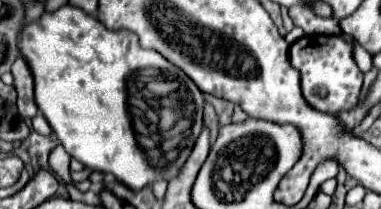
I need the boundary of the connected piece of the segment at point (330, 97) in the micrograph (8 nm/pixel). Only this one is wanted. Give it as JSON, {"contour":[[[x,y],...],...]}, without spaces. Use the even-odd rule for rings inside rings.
{"contour":[[[306,35],[290,45],[290,63],[302,75],[304,99],[318,111],[342,113],[350,111],[360,103],[362,91],[362,71],[352,59],[354,45],[342,35]]]}

